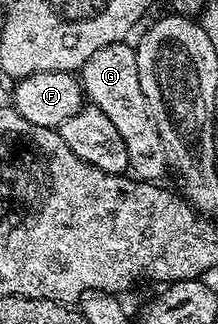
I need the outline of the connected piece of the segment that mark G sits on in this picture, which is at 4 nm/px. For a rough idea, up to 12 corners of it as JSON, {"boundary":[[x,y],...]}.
{"boundary":[[135,45],[94,52],[78,77],[110,116],[128,170],[159,183],[169,164],[138,84]]}

